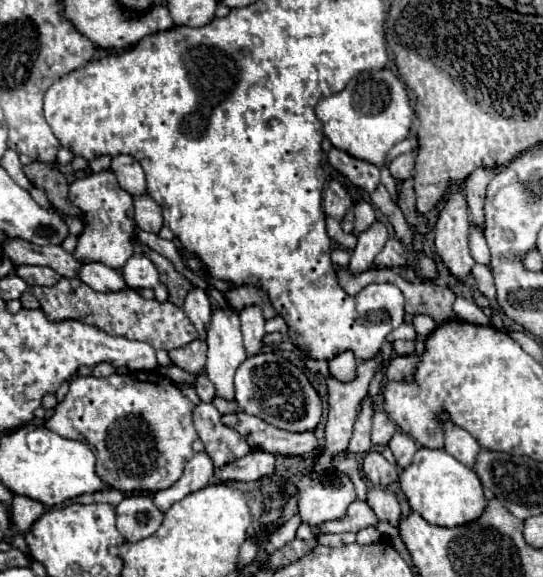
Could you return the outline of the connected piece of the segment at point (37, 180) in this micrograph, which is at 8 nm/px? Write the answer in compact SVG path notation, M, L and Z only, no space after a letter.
M30 163L24 167L28 179L32 181L32 185L36 187L44 187L52 207L56 211L60 211L62 215L72 215L72 217L78 217L82 219L82 211L72 205L72 201L68 199L68 181L66 177L56 169L56 165L48 165L48 163Z

